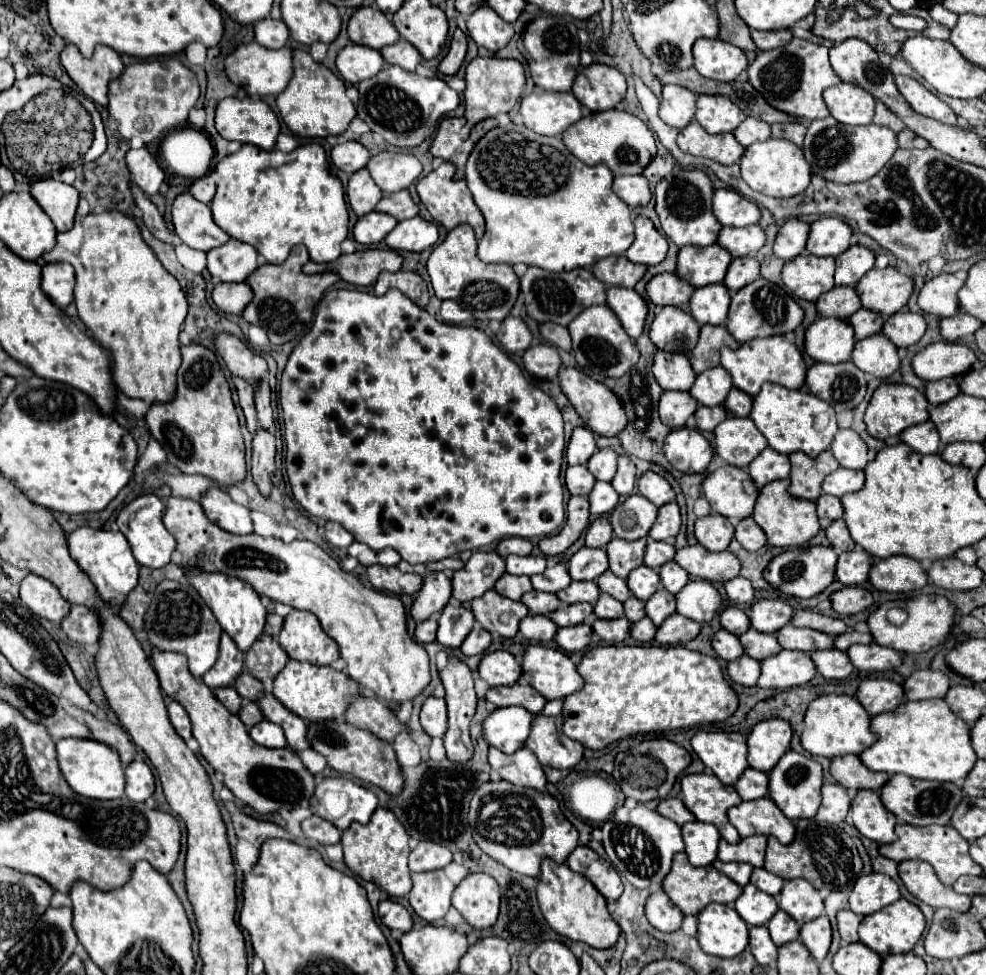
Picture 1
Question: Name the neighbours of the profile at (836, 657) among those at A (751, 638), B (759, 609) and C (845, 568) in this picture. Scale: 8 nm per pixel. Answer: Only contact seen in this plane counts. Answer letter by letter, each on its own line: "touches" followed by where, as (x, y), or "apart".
A: apart
B: apart
C: apart

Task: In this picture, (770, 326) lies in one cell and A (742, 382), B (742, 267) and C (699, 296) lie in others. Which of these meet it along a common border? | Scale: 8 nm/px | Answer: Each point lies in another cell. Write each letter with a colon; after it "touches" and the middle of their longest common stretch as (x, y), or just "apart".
A: touches (764, 336)
B: touches (745, 285)
C: touches (728, 308)

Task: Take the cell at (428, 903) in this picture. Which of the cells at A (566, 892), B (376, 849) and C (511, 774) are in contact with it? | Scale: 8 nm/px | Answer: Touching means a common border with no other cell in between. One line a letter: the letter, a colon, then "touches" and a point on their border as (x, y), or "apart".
A: apart
B: touches (411, 883)
C: apart

